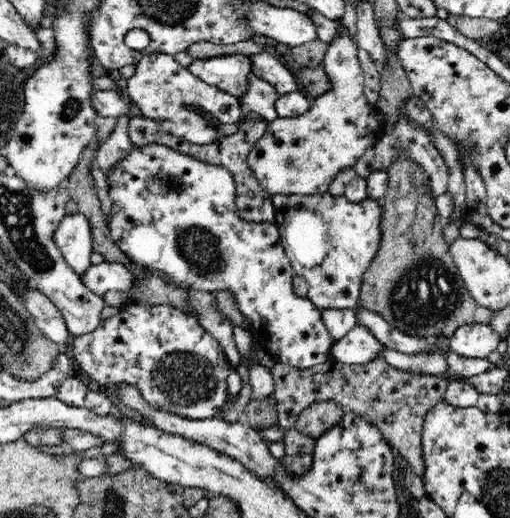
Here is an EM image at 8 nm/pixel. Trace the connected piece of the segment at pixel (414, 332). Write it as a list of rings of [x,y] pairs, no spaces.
[[[402,151],[402,157],[396,157],[392,161],[387,174],[388,189],[386,195],[378,201],[382,206],[380,247],[363,275],[359,308],[380,315],[402,334],[420,338],[450,338],[462,325],[489,325],[493,319],[493,312],[481,307],[472,298],[449,252],[450,246],[443,234],[444,223],[437,216],[435,198],[427,186],[427,175],[424,175],[416,162],[407,157],[407,151]]]

